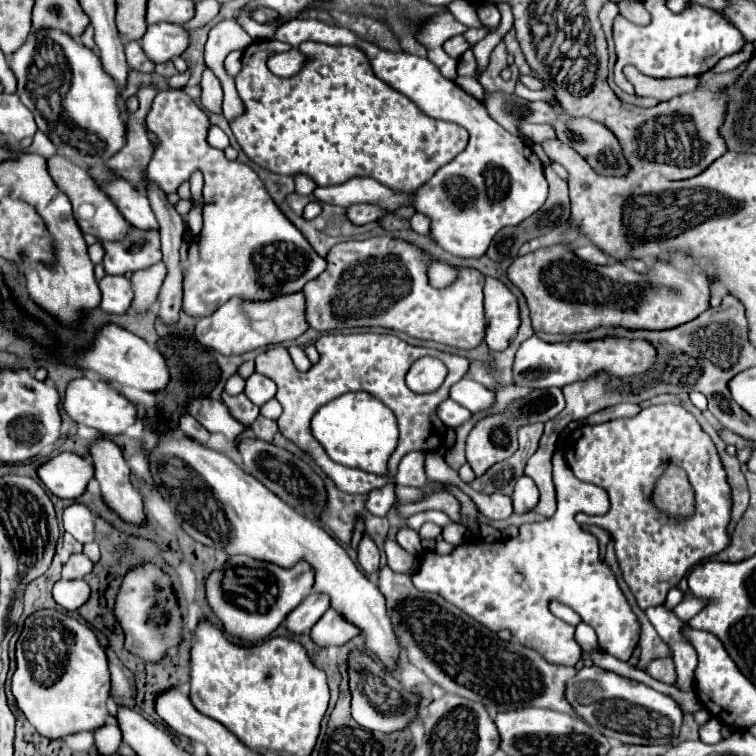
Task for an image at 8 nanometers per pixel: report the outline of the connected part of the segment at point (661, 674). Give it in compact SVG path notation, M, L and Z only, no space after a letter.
M658 657L658 659L652 659L646 669L644 669L650 677L662 681L662 683L674 683L676 679L676 673L674 673L674 663L670 657Z

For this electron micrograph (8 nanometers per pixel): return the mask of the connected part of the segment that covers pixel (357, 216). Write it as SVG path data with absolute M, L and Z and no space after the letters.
M356 203L346 209L346 215L354 225L364 225L364 223L372 223L372 221L386 217L388 213L372 203Z

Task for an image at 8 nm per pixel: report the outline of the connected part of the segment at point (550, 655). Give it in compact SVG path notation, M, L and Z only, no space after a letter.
M562 453L554 455L552 463L558 509L550 519L524 523L514 539L498 543L466 541L456 545L448 555L436 557L424 553L422 561L410 557L394 539L386 537L384 553L388 565L396 573L412 575L418 589L444 597L490 631L508 629L514 641L534 649L548 663L574 666L582 657L574 638L575 627L550 613L550 601L554 599L574 609L584 623L596 629L602 651L628 661L638 643L638 619L622 595L614 573L600 561L596 537L582 531L574 521L578 511L598 511L598 487L580 483L568 471Z

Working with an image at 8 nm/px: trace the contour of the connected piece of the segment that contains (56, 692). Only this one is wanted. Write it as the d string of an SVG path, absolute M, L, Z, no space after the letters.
M40 609L26 619L24 631L16 643L18 669L12 677L12 693L20 711L46 739L64 739L80 731L96 731L108 721L108 693L110 693L110 671L104 649L96 635L74 617L56 609Z

